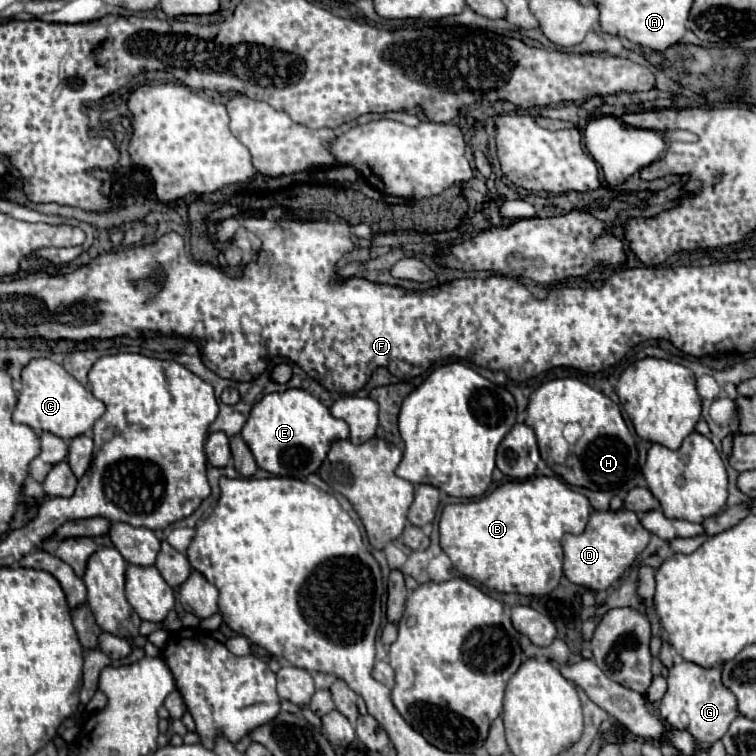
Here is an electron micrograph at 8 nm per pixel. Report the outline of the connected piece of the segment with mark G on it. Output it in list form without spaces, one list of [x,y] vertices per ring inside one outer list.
[[[688,661],[670,667],[668,673],[668,691],[660,701],[660,715],[670,727],[688,731],[696,741],[696,751],[708,751],[712,743],[716,743],[728,731],[732,719],[738,715],[736,697],[722,685],[720,673],[720,667],[704,669]]]

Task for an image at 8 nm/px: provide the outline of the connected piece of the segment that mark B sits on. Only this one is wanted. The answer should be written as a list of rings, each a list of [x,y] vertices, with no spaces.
[[[558,477],[508,481],[480,499],[446,505],[440,517],[440,547],[458,573],[492,591],[546,595],[562,577],[562,535],[582,533],[588,517],[588,499]]]

